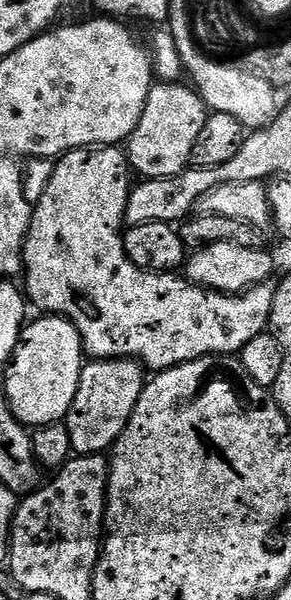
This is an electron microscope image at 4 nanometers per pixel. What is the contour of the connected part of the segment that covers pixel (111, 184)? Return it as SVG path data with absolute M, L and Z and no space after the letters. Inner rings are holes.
M113 145L102 147L88 147L86 149L72 149L71 152L63 154L54 162L55 170L51 173L51 178L47 181L47 186L43 189L43 194L39 197L39 202L34 202L31 211L31 222L27 238L23 240L23 271L22 276L27 277L25 284L25 297L32 306L39 308L38 312L43 315L54 315L64 317L77 331L83 340L83 351L88 358L97 361L114 361L116 359L130 359L139 362L147 371L162 371L172 369L181 363L189 363L193 359L201 359L212 355L235 355L239 350L249 343L249 339L257 339L267 328L271 319L271 308L275 298L274 280L268 279L260 285L255 285L251 289L246 289L244 293L232 295L229 293L218 293L212 289L202 289L199 285L194 285L187 280L186 276L174 273L150 273L141 267L137 267L125 255L123 246L123 235L125 229L125 216L127 214L127 200L133 188L132 170L127 164L127 155L122 148Z

